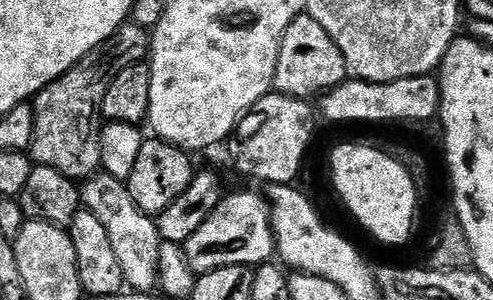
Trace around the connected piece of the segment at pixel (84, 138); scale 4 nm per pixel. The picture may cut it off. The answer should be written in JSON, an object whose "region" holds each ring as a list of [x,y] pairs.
{"region":[[[120,26],[102,46],[95,47],[79,64],[37,93],[32,99],[35,132],[27,151],[36,165],[55,168],[55,172],[63,172],[63,176],[74,180],[92,178],[101,170],[99,136],[103,125],[103,96],[107,96],[111,80],[115,80],[123,68],[148,59],[150,41],[150,31],[142,26]]]}

